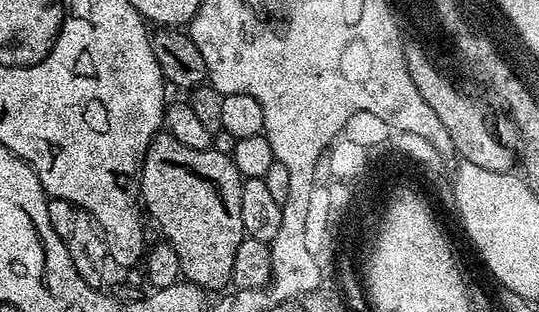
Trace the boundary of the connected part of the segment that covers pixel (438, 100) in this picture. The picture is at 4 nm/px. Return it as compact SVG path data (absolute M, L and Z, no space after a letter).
M408 45L406 51L409 76L413 76L413 84L417 84L417 92L421 92L425 104L429 104L429 108L433 108L437 120L441 120L441 124L445 124L455 145L455 154L462 160L477 164L478 167L510 171L514 167L514 162L517 162L516 151L514 154L505 143L498 142L499 138L495 130L487 134L487 130L491 126L479 122L479 114L475 114L475 106L463 106L463 102L459 102L459 98L455 98L455 94L451 94L451 88L456 83L450 77L446 78L443 75L446 73L438 65L428 63L422 45Z

